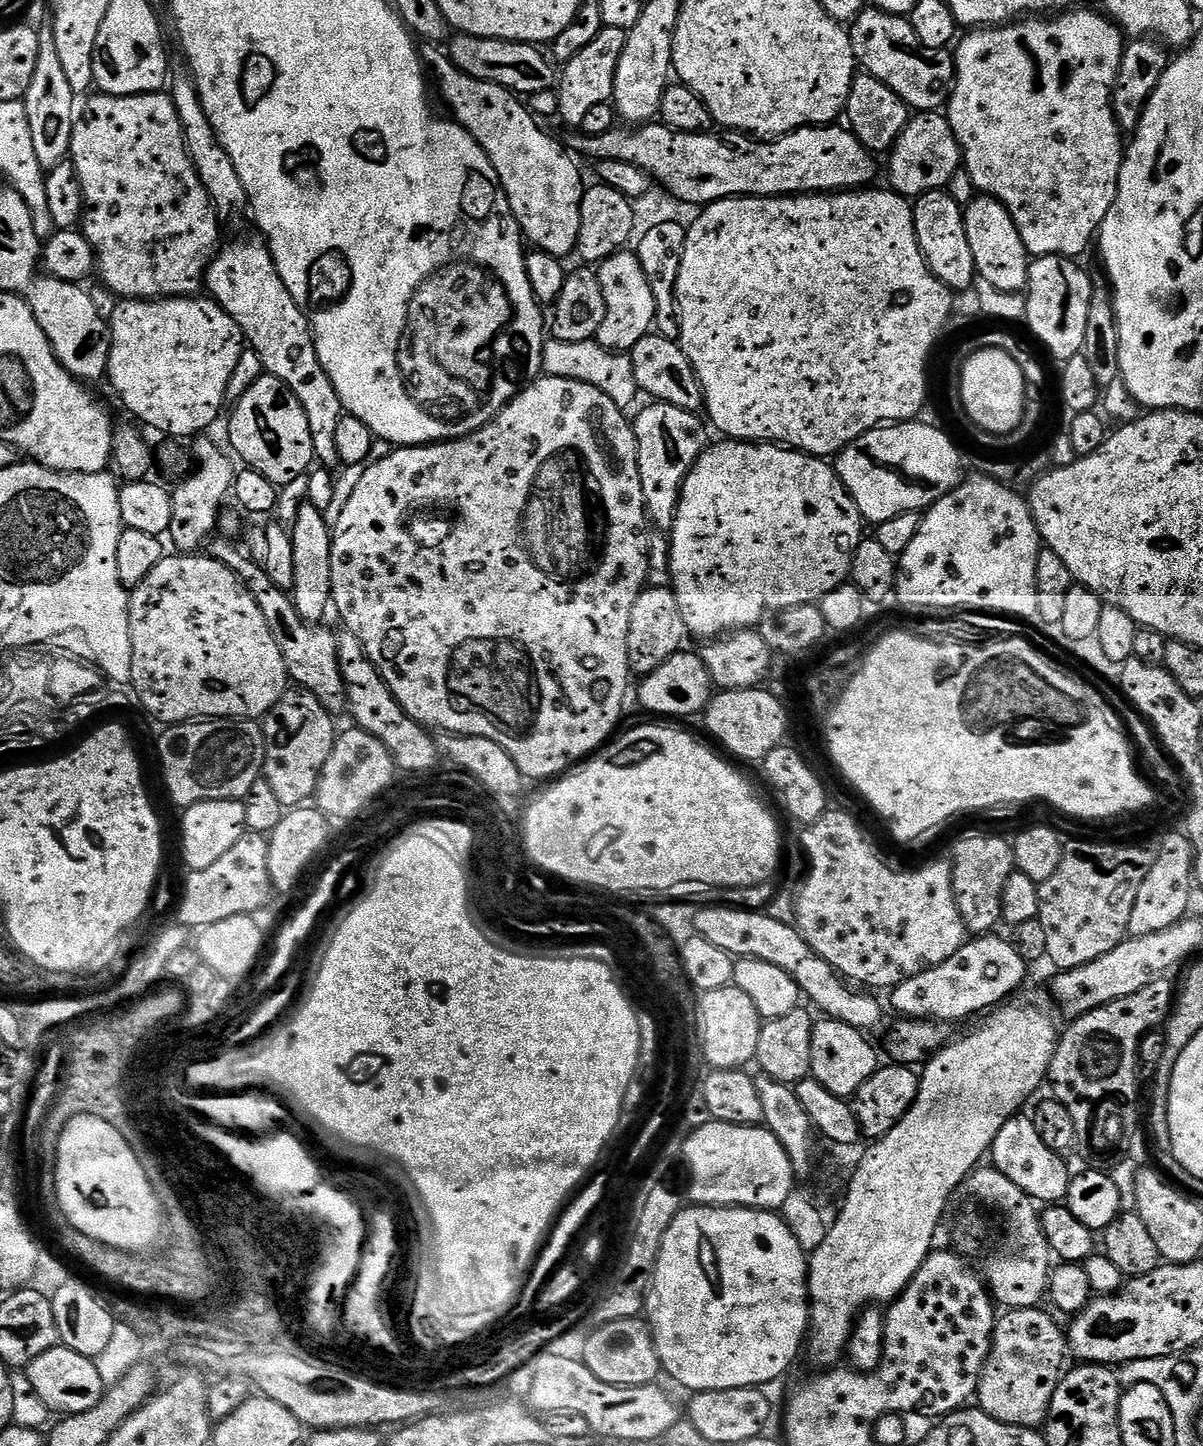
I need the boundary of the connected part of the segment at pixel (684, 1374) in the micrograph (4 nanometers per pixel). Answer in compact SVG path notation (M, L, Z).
M688 1206L680 1211L674 1218L674 1222L670 1222L670 1230L666 1230L666 1234L662 1238L662 1246L658 1254L658 1262L654 1270L654 1278L652 1279L652 1288L648 1291L648 1302L646 1305L646 1320L652 1330L652 1341L656 1347L656 1353L660 1359L661 1369L665 1373L669 1372L678 1383L684 1388L689 1388L689 1393L705 1392L706 1390L734 1390L735 1388L760 1388L768 1386L771 1380L776 1380L779 1376L784 1376L788 1372L788 1367L795 1362L799 1356L802 1356L802 1349L806 1344L806 1337L810 1331L810 1301L808 1299L808 1262L809 1257L802 1250L802 1246L798 1246L798 1238L794 1238L794 1234L790 1234L790 1226L786 1226L783 1215L777 1214L772 1210L761 1210L759 1208L705 1208L703 1206Z

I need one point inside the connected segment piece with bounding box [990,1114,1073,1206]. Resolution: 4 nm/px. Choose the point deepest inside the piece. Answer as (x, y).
(1019, 1153)

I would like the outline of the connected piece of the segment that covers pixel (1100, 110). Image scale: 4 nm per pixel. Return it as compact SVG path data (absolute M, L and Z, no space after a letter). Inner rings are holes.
M1076 6L1059 14L1049 15L1047 18L1020 18L999 26L977 28L969 31L968 37L964 41L961 39L954 48L956 83L952 86L952 95L948 97L946 115L960 147L962 166L970 174L977 190L1008 207L1010 218L1014 218L1014 226L1018 234L1022 234L1022 242L1029 257L1032 258L1037 256L1080 258L1080 255L1087 250L1088 243L1091 240L1093 243L1094 237L1099 233L1100 223L1106 218L1118 190L1118 178L1126 144L1123 139L1120 141L1122 129L1116 123L1116 115L1112 113L1112 87L1116 81L1118 66L1122 62L1126 36L1104 15L1103 11L1095 11L1091 12L1088 8Z

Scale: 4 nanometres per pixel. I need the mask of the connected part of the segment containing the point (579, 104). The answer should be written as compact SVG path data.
M617 28L602 29L598 38L590 42L590 46L578 50L574 58L570 58L568 64L563 65L561 74L558 76L558 106L560 107L559 119L564 119L572 127L572 130L579 129L582 117L599 104L606 104L611 101L614 90L614 74L618 70L618 58L622 58L622 50L626 46L627 32Z

